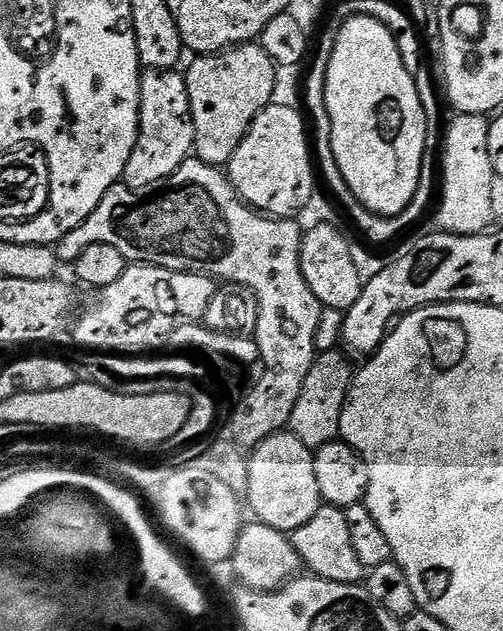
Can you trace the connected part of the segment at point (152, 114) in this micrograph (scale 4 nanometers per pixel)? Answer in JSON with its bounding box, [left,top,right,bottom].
[123,71,195,191]

